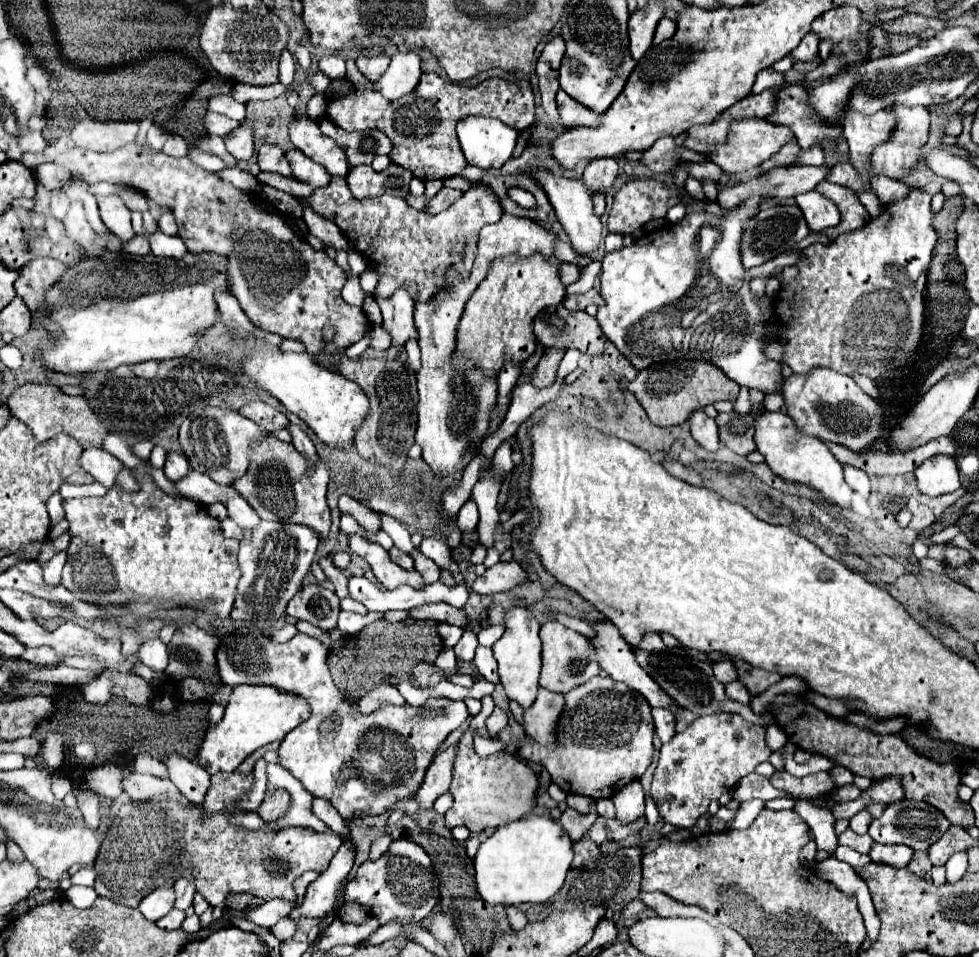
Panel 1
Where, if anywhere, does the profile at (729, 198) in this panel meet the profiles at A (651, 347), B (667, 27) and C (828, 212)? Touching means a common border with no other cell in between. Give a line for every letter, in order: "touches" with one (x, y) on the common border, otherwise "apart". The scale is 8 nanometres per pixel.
A: touches (749, 198)
B: apart
C: touches (804, 192)

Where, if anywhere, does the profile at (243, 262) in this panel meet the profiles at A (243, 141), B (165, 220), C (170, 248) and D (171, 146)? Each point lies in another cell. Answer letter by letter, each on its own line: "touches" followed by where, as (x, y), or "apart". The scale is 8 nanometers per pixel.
A: apart
B: touches (174, 218)
C: touches (183, 241)
D: touches (172, 156)

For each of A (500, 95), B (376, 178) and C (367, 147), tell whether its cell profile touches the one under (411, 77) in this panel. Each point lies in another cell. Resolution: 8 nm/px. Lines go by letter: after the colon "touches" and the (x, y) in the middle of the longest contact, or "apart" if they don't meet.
A: touches (401, 96)
B: apart
C: apart

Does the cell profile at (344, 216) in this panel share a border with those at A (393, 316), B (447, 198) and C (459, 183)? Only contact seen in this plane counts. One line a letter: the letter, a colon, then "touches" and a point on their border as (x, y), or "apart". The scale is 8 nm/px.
A: touches (397, 290)
B: touches (443, 210)
C: touches (472, 187)

